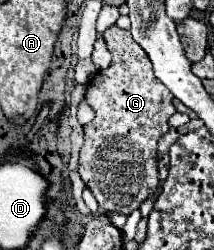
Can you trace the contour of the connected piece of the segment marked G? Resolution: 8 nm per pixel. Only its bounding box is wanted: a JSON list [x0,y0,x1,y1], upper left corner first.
[79,26,175,216]

